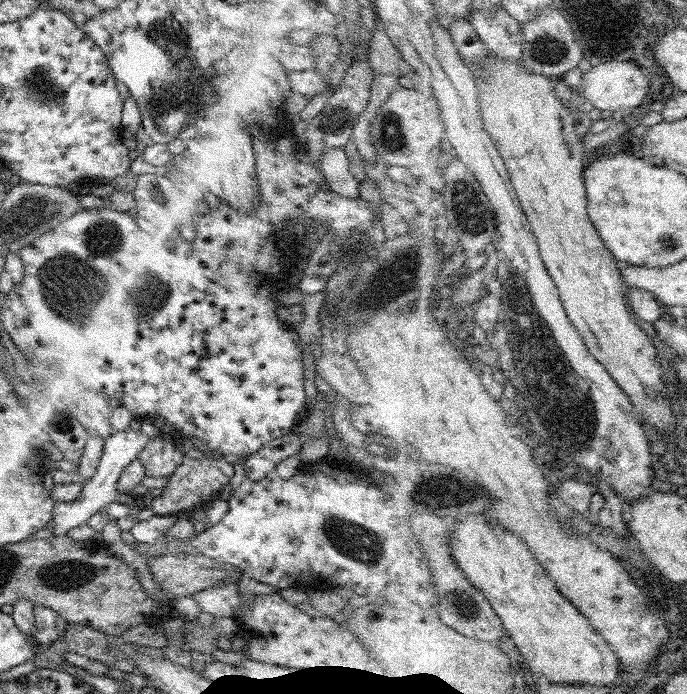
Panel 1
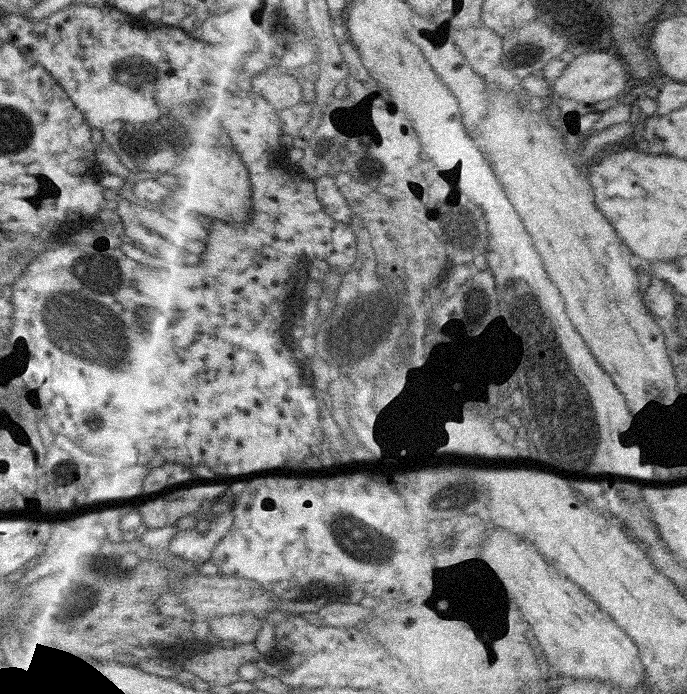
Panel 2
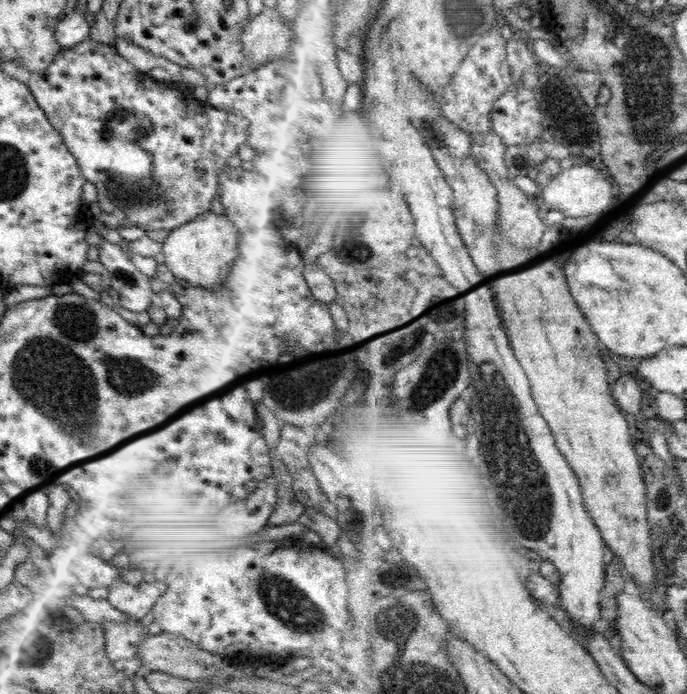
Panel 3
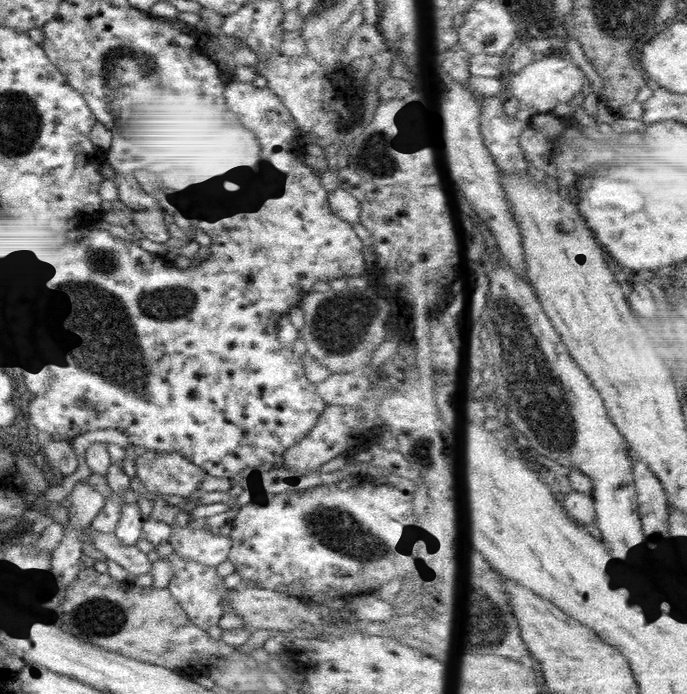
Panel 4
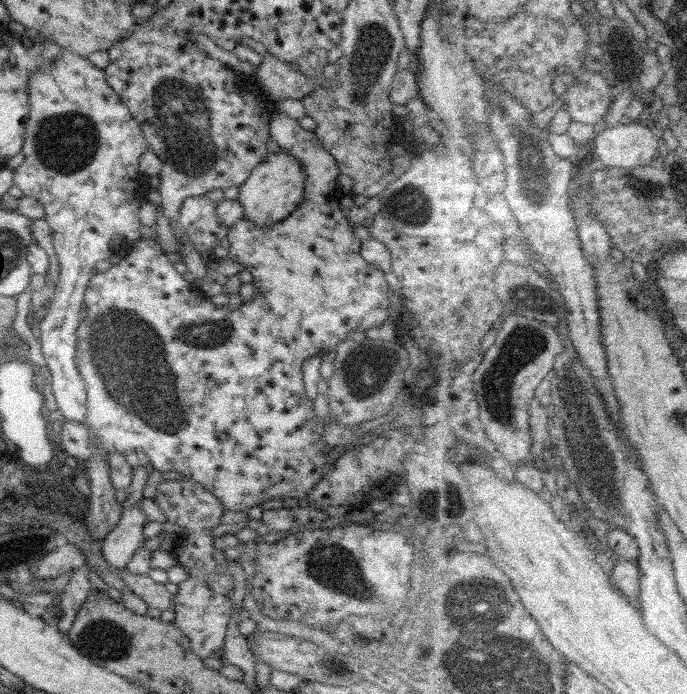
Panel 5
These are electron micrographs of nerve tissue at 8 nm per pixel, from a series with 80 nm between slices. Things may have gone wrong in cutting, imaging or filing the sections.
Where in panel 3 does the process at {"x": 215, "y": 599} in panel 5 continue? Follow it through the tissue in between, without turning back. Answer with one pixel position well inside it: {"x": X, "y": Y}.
{"x": 119, "y": 639}

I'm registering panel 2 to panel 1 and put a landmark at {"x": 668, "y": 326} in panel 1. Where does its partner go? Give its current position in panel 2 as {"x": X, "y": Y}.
{"x": 674, "y": 319}

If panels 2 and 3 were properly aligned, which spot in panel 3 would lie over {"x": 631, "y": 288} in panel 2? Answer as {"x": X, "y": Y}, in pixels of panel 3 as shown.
{"x": 594, "y": 376}

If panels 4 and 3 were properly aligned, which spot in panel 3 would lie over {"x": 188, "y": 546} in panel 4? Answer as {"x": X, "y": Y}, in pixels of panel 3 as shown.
{"x": 123, "y": 587}

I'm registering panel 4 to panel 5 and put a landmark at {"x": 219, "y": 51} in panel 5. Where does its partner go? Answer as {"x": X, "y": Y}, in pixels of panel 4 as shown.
{"x": 160, "y": 19}

